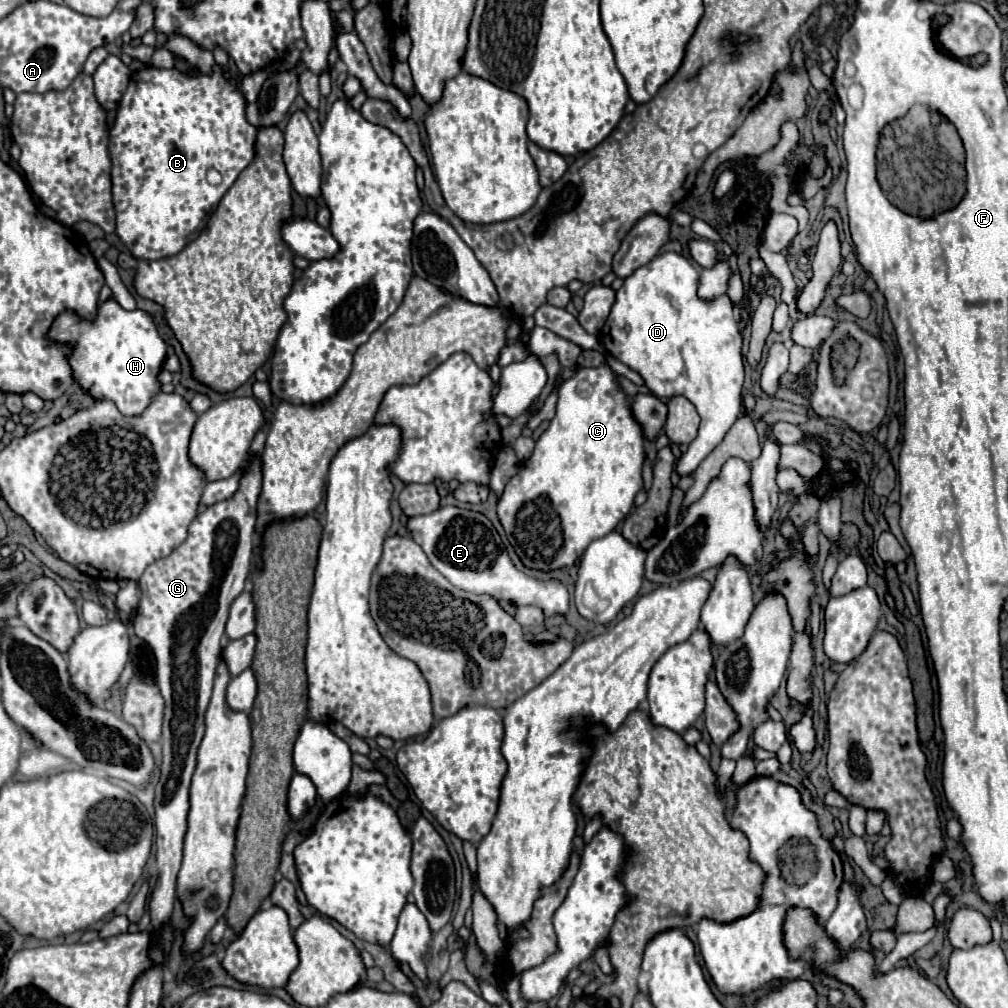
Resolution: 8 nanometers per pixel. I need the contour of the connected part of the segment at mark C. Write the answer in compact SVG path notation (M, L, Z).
M581 367L575 377L561 385L555 419L535 443L533 455L523 461L519 471L509 479L497 503L497 517L521 563L545 573L573 567L593 539L611 533L629 515L635 495L643 485L643 459L641 427L631 419L629 399L615 383L611 367Z

